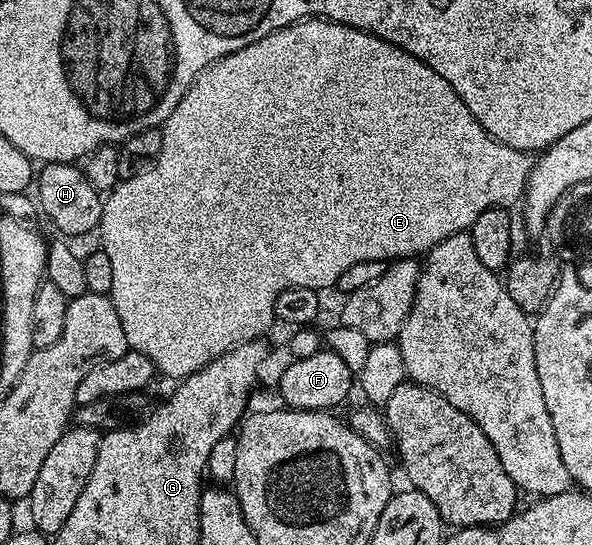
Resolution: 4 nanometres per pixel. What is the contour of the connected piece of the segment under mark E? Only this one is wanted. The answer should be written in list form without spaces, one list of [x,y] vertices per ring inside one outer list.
[[[324,18],[296,20],[294,24],[289,24],[285,28],[280,28],[263,38],[259,38],[259,42],[251,42],[251,46],[243,46],[243,50],[235,50],[223,57],[222,60],[216,60],[214,64],[210,64],[208,68],[203,69],[198,74],[195,82],[187,90],[187,94],[183,94],[183,98],[175,106],[175,110],[171,110],[171,114],[165,117],[160,129],[161,149],[157,157],[154,158],[153,164],[147,166],[147,170],[135,174],[135,178],[121,179],[110,192],[104,193],[101,201],[103,214],[99,225],[99,233],[101,232],[99,248],[100,251],[107,254],[107,258],[111,261],[111,290],[108,297],[112,300],[115,310],[119,314],[119,322],[123,322],[123,334],[127,334],[130,349],[139,354],[147,354],[147,358],[151,358],[154,369],[160,375],[162,372],[163,375],[170,376],[173,382],[180,382],[185,377],[195,374],[203,366],[207,366],[207,362],[219,358],[235,346],[245,344],[248,340],[264,337],[266,335],[264,332],[272,324],[275,324],[273,314],[275,298],[279,298],[279,294],[283,294],[283,290],[291,290],[291,286],[307,286],[318,290],[332,289],[343,270],[355,266],[355,262],[371,262],[372,260],[392,262],[405,257],[420,257],[439,242],[443,242],[443,238],[451,238],[451,234],[468,230],[475,222],[475,218],[479,218],[479,214],[483,214],[483,210],[509,208],[513,206],[516,200],[518,203],[524,195],[534,161],[534,157],[530,153],[515,150],[511,146],[499,142],[491,134],[487,134],[483,130],[483,126],[479,126],[475,114],[471,114],[471,110],[467,110],[467,106],[463,106],[463,98],[459,98],[459,94],[455,94],[455,90],[451,90],[451,82],[446,82],[441,75],[435,74],[435,70],[431,70],[431,66],[427,66],[419,58],[407,54],[407,50],[403,50],[394,44],[388,44],[383,38],[372,36],[369,32],[352,28],[346,24],[337,24],[333,20]]]

